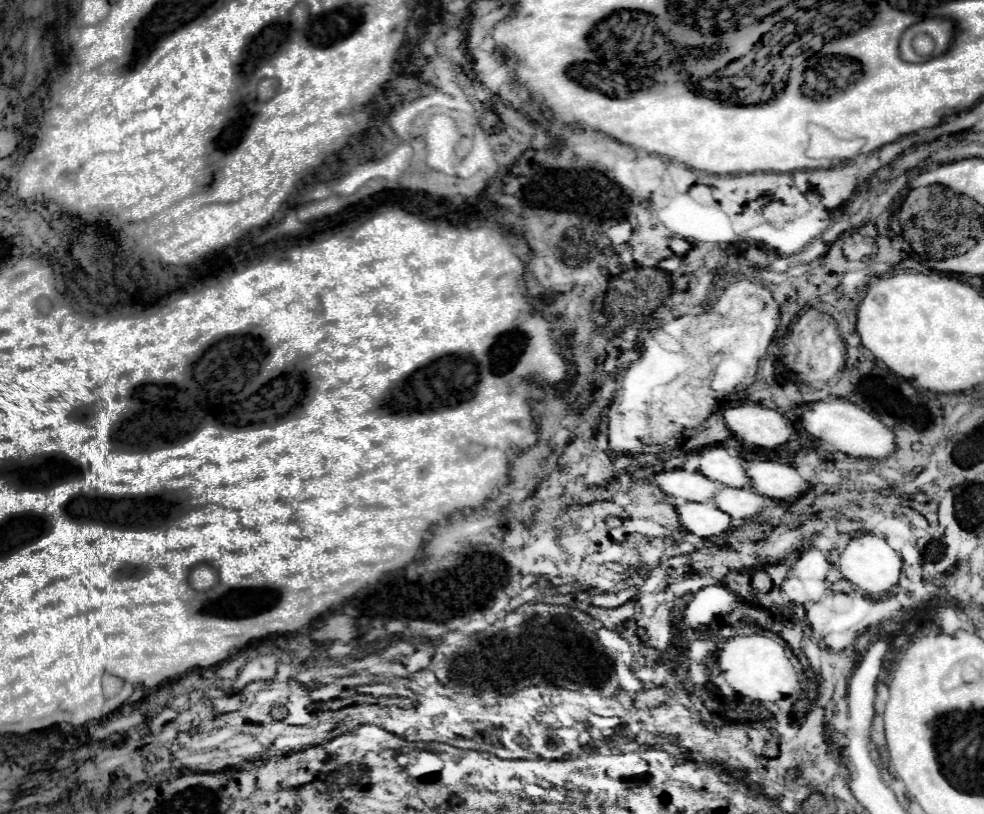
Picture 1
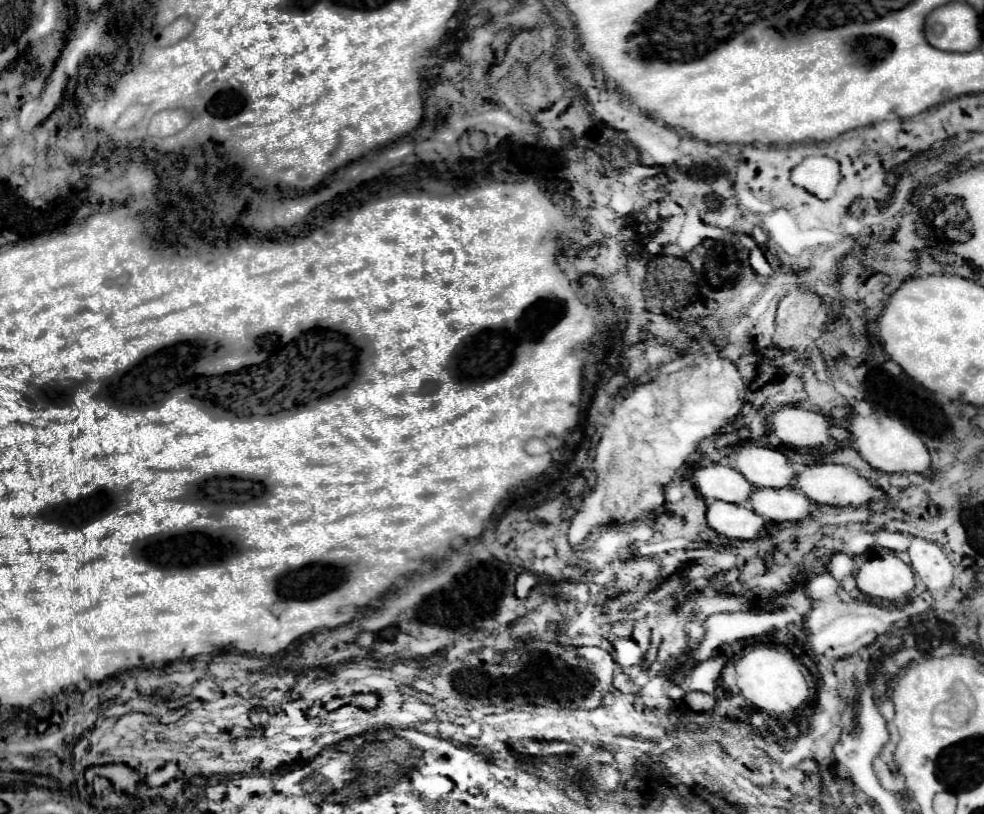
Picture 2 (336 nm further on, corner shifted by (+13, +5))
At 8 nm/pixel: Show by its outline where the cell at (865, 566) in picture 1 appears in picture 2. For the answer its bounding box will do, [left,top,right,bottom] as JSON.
[857,551,915,603]

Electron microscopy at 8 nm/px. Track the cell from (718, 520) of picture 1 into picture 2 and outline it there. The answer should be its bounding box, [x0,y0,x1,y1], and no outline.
[707,501,769,539]

